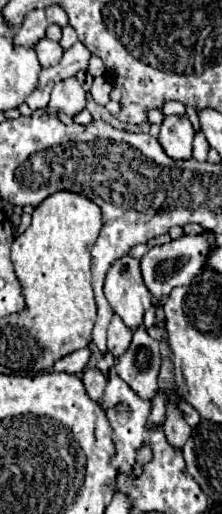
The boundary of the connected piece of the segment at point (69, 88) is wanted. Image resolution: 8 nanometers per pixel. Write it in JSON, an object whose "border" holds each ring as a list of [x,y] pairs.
{"border":[[[75,77],[57,83],[51,91],[49,109],[55,109],[69,117],[75,117],[79,111],[83,111],[85,109],[85,91],[83,91],[81,83]]]}

